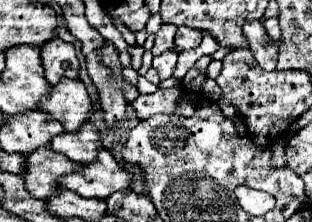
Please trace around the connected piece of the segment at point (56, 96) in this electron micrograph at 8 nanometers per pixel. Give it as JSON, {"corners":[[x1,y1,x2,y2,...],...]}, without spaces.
{"corners":[[72,79,60,81,60,85,52,87,52,93,48,93,48,97,44,97,36,109,56,117,56,121,60,121,66,131,76,131,86,121,90,107,92,105,86,87]]}

